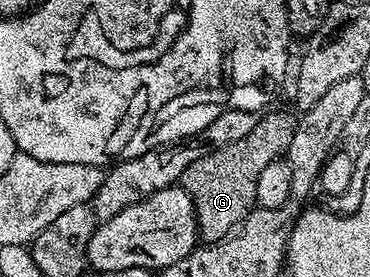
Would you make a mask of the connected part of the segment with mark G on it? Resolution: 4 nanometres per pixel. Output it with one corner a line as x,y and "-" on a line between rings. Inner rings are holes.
284,109
278,110
277,113
272,112
265,112
257,120
250,135
234,143
226,143
226,147
210,149
198,159
194,159
180,177
178,182
180,188
190,195
194,203
196,228
201,242
223,241
229,234
243,226
252,210
257,208
258,175
262,175
262,170
271,161
283,158
287,154
290,139
294,139
297,114
287,113

